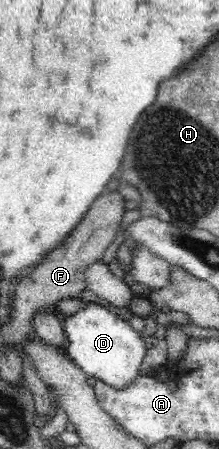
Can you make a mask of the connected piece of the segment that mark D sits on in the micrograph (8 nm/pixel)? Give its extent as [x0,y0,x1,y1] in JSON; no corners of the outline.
[64,303,149,391]

